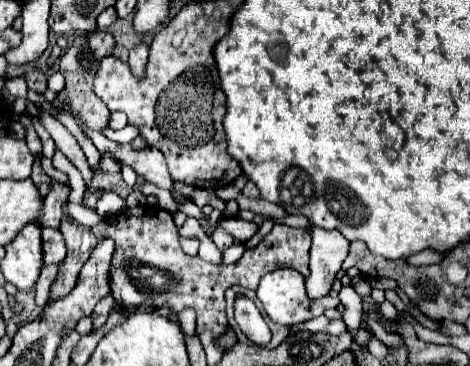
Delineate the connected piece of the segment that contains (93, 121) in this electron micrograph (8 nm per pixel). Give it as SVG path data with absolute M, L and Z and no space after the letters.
M95 30L87 36L77 38L73 42L73 46L59 60L59 72L67 80L67 88L63 92L59 92L59 100L71 102L73 112L81 118L81 122L85 122L89 128L93 128L97 132L101 132L107 126L109 110L107 110L107 106L103 106L103 102L99 102L99 98L95 98L95 94L91 94L91 82L95 78L95 66L99 66L99 58L109 56L113 48L115 48L113 36L109 32L97 32Z

